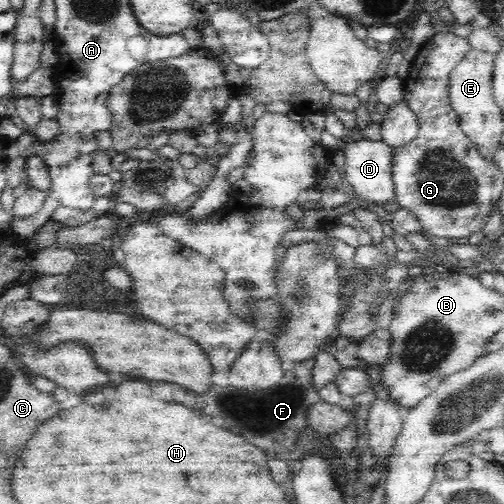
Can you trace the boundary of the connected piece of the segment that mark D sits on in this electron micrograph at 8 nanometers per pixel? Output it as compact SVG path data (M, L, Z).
M361 139L346 143L342 148L345 156L344 177L352 186L352 190L364 201L386 203L394 196L393 180L391 179L391 162L393 149L382 141Z

